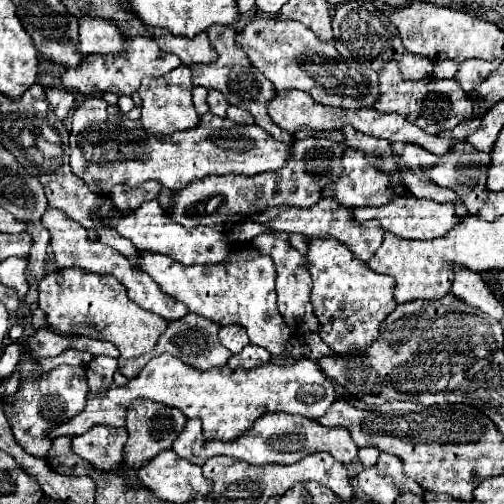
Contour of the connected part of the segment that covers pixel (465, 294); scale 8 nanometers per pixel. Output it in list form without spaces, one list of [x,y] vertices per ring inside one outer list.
[[[455,267],[455,283],[453,283],[453,295],[465,301],[471,307],[481,309],[483,313],[491,315],[493,319],[501,321],[503,319],[503,305],[497,301],[491,293],[489,287],[481,281],[481,277],[473,271],[467,271],[465,267]]]

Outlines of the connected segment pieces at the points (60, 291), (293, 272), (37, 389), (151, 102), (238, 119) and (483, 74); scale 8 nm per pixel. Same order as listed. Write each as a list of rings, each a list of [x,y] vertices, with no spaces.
[[[59,269],[47,273],[39,283],[39,309],[45,313],[47,323],[63,335],[83,335],[89,339],[111,341],[123,359],[139,357],[149,353],[167,321],[159,315],[143,311],[133,301],[129,301],[125,287],[111,275],[95,275],[81,269]]]
[[[263,233],[259,237],[253,239],[253,245],[261,251],[261,253],[269,253],[275,261],[276,282],[275,290],[277,294],[277,307],[279,313],[283,315],[283,319],[287,323],[295,323],[293,331],[297,335],[303,335],[305,331],[317,331],[319,323],[313,315],[313,307],[309,301],[309,293],[311,293],[311,275],[307,271],[307,259],[305,255],[301,255],[299,251],[295,251],[289,241],[287,241],[287,233]]]
[[[25,359],[17,365],[17,371],[23,373],[21,389],[5,401],[5,417],[11,425],[11,431],[17,439],[17,443],[35,457],[45,457],[51,439],[47,437],[49,431],[59,427],[61,423],[75,417],[85,407],[85,397],[89,391],[89,385],[85,381],[85,367],[71,367],[71,365],[59,365],[57,369],[51,369],[43,373],[39,379],[33,379],[35,361]]]
[[[185,65],[169,71],[169,75],[163,77],[145,77],[141,81],[141,87],[137,89],[143,101],[143,113],[141,113],[143,129],[151,135],[169,135],[173,131],[181,131],[181,129],[187,131],[197,127],[201,115],[193,107],[191,89],[193,89],[191,71]]]
[[[229,107],[227,111],[227,117],[233,121],[233,123],[239,123],[239,125],[253,125],[253,115],[249,115],[249,111],[241,109],[241,107]]]
[[[469,59],[465,63],[461,63],[459,73],[455,75],[457,83],[463,87],[465,93],[473,95],[473,87],[483,83],[497,67],[501,65],[501,61],[481,61],[481,59]]]

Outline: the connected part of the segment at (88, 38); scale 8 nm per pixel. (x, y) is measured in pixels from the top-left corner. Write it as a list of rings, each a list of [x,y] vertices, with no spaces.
[[[93,17],[79,19],[77,51],[85,55],[93,55],[93,53],[119,55],[123,49],[125,49],[125,37],[111,21],[93,19]]]

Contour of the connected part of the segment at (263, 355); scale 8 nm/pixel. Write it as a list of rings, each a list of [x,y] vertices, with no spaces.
[[[247,345],[241,353],[233,355],[229,359],[229,367],[231,369],[237,369],[237,367],[243,367],[243,369],[249,369],[249,367],[259,367],[259,365],[265,365],[269,363],[271,355],[269,351],[265,351],[263,347],[257,347],[257,345]]]

